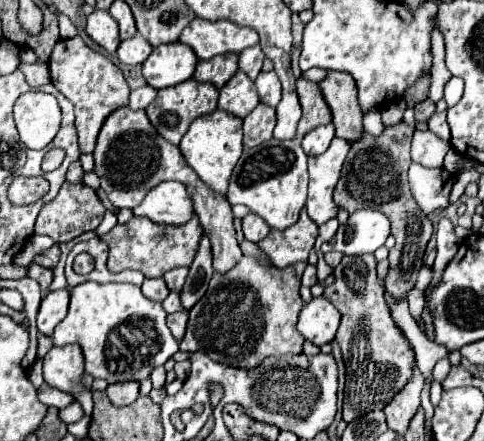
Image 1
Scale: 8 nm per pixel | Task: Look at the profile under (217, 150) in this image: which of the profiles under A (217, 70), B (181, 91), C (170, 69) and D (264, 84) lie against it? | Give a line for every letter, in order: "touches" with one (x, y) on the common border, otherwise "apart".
A: apart
B: touches (193, 121)
C: apart
D: apart

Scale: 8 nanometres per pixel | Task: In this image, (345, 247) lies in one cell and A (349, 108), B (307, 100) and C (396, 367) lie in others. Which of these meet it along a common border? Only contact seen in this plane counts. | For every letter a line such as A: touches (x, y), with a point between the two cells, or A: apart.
A: apart
B: apart
C: touches (359, 254)

